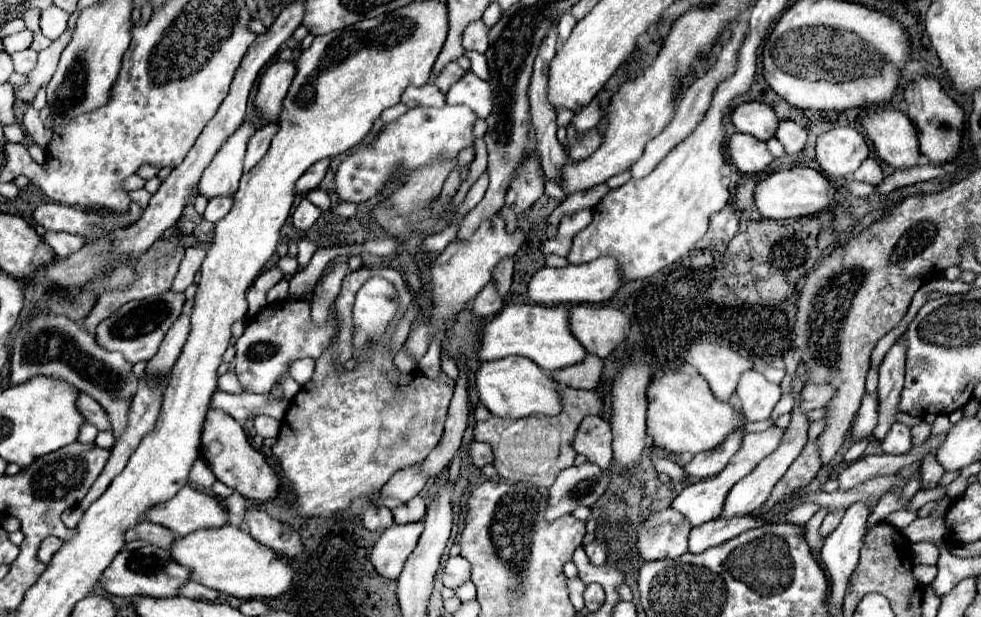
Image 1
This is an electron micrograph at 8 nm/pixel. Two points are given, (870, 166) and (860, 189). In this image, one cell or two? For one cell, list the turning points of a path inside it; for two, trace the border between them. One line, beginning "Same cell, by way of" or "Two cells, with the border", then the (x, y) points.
Two cells, with the border (851, 178), (854, 181), (876, 186)

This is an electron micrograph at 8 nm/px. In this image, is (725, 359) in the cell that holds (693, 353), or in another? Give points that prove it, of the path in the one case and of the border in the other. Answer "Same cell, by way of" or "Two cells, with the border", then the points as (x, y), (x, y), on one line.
Same cell, by way of (709, 359)

